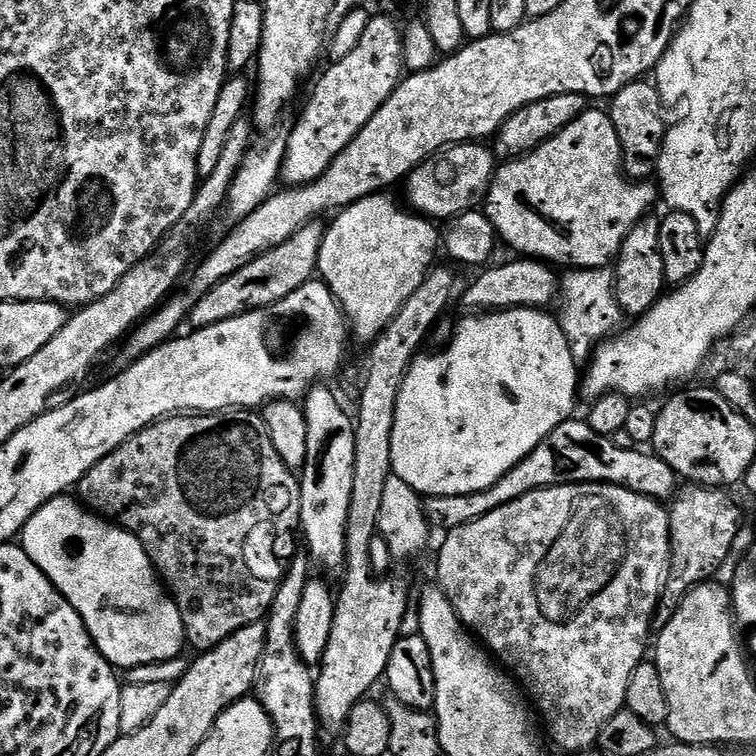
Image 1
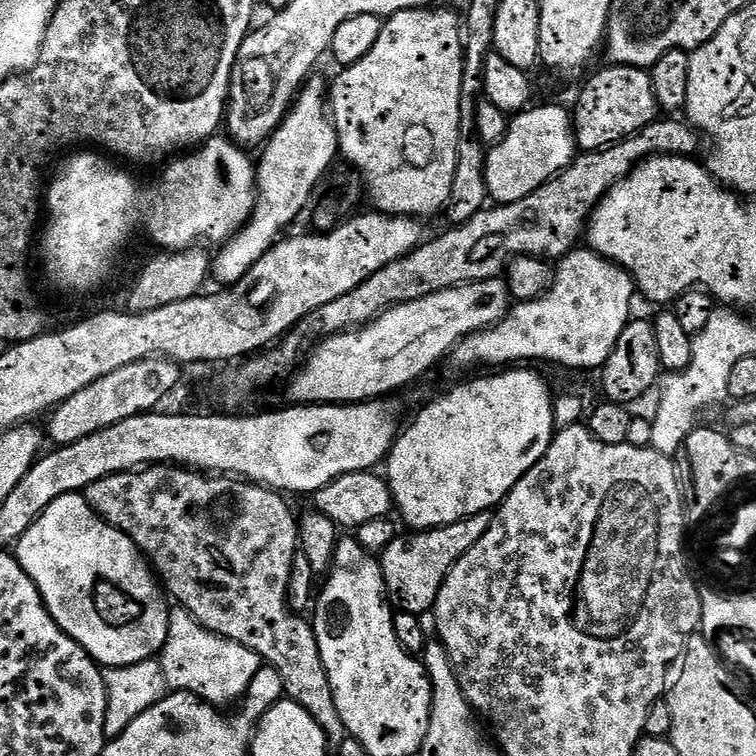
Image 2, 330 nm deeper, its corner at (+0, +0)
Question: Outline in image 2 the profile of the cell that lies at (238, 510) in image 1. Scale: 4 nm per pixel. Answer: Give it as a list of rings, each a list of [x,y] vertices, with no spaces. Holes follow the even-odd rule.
[[[153,464],[102,478],[85,488],[82,495],[96,515],[134,541],[162,581],[167,595],[173,601],[176,599],[179,607],[185,608],[206,630],[254,650],[267,667],[278,670],[285,697],[298,702],[318,722],[329,745],[339,746],[346,739],[342,714],[334,706],[334,690],[330,690],[330,678],[326,666],[322,666],[322,654],[311,623],[288,606],[288,583],[292,581],[292,563],[298,554],[298,516],[292,513],[281,493],[228,474],[205,474],[175,464]]]

